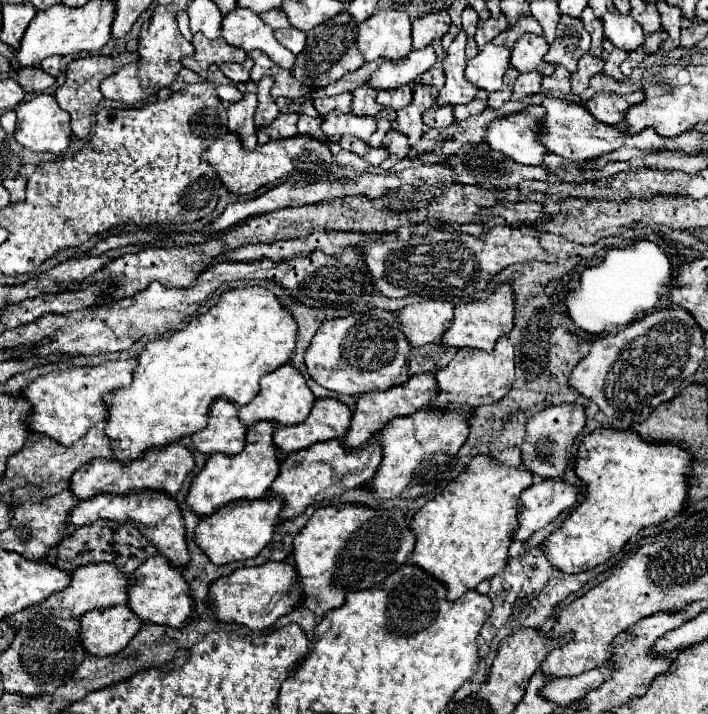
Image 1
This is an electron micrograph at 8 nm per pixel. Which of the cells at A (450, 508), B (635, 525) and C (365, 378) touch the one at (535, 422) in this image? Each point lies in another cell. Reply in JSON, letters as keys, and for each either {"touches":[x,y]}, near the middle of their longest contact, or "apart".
{"A":{"touches":[529,471]},"B":{"touches":[572,454]},"C":"apart"}

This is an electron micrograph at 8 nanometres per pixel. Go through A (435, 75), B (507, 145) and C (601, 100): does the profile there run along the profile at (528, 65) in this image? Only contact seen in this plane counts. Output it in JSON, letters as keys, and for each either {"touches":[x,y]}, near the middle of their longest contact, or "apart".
{"A":"apart","B":"apart","C":"apart"}

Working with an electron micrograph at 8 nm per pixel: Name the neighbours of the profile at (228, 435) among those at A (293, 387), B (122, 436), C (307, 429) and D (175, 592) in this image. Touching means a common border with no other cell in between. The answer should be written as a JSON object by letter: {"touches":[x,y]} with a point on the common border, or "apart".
{"A":{"touches":[240,419]},"B":{"touches":[210,409]},"C":"apart","D":"apart"}

